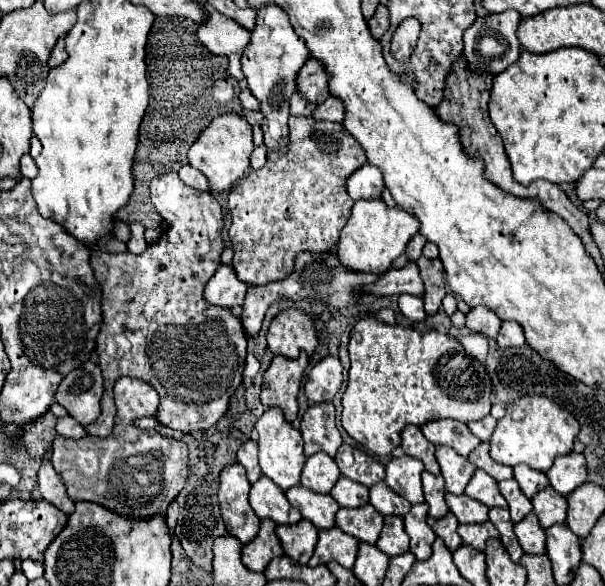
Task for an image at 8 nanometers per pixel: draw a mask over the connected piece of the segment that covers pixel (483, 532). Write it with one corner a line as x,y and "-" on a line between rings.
491,522
469,524
469,526
461,524
457,532
459,532
459,536
463,538
463,544
469,544
469,546
481,550
481,552
485,550
485,542
487,542
489,538
499,538
497,528
495,528

